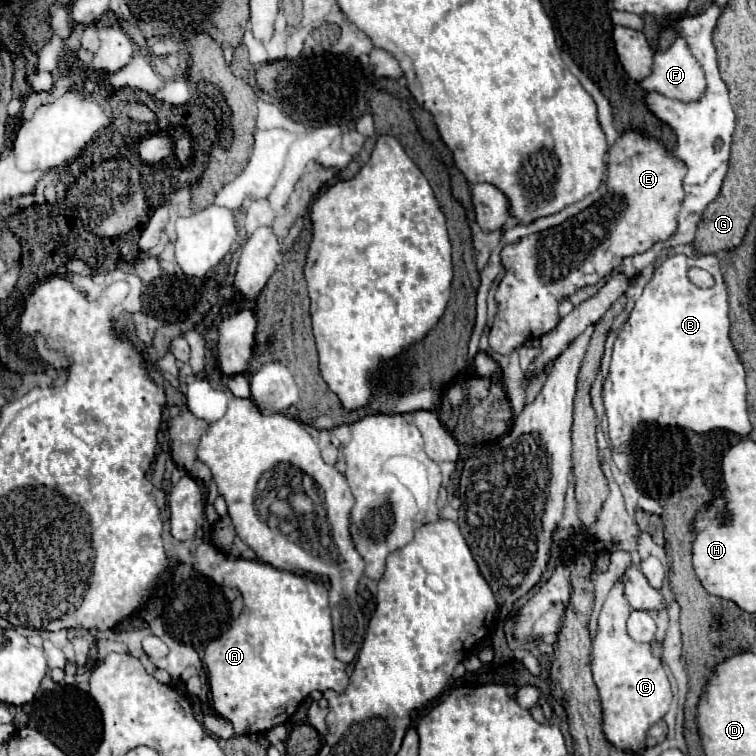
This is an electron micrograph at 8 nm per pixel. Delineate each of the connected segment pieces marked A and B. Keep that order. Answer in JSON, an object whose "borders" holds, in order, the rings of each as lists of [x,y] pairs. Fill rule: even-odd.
{"borders":[[[[206,542],[198,544],[194,558],[194,568],[200,574],[208,576],[214,582],[222,582],[222,586],[236,586],[244,598],[244,610],[230,624],[228,632],[218,640],[212,640],[204,650],[212,708],[216,714],[232,722],[236,736],[266,732],[278,724],[284,724],[312,690],[324,692],[332,688],[336,692],[342,692],[348,686],[346,666],[334,658],[332,618],[328,608],[328,590],[324,584],[314,582],[306,576],[278,570],[258,560],[230,560]]],[[[714,254],[694,258],[670,256],[656,268],[652,280],[636,300],[634,310],[630,312],[614,342],[610,374],[602,386],[602,400],[610,424],[610,440],[618,450],[624,450],[632,430],[640,422],[682,426],[694,432],[728,430],[738,436],[748,436],[750,422],[746,414],[744,368],[730,340],[728,292],[720,274],[720,260]],[[694,266],[708,270],[716,278],[716,284],[706,290],[694,286],[688,278],[688,270]]]]}

